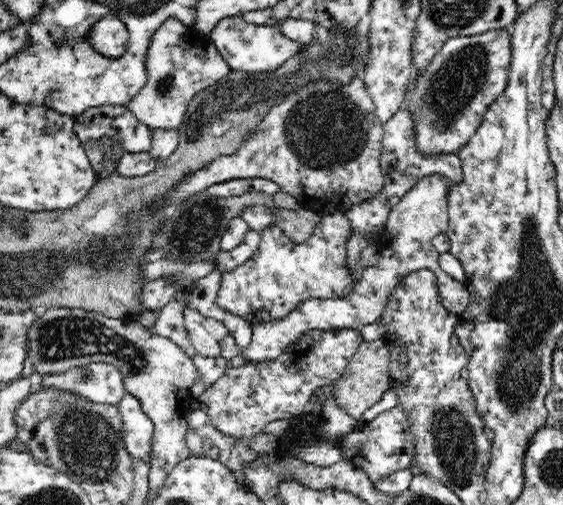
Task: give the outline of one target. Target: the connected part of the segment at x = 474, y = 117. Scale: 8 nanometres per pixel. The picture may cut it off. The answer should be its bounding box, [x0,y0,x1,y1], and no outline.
[403,30,511,154]

